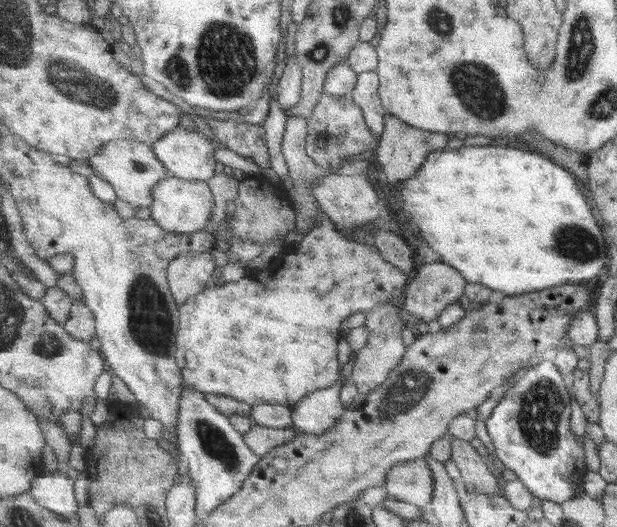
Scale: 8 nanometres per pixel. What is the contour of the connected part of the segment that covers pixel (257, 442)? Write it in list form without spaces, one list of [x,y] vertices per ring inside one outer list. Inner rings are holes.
[[[255,422],[250,433],[245,434],[250,447],[262,457],[266,457],[273,449],[295,440],[300,432],[294,428],[266,427]]]

